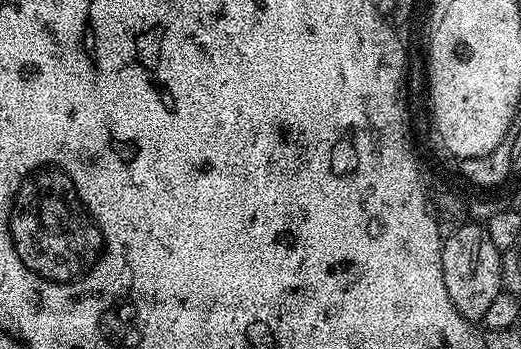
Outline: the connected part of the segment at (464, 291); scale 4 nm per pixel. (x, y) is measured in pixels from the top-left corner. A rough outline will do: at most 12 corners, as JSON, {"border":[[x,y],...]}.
{"border":[[484,224],[441,247],[455,311],[484,322],[503,292],[502,250]]}

